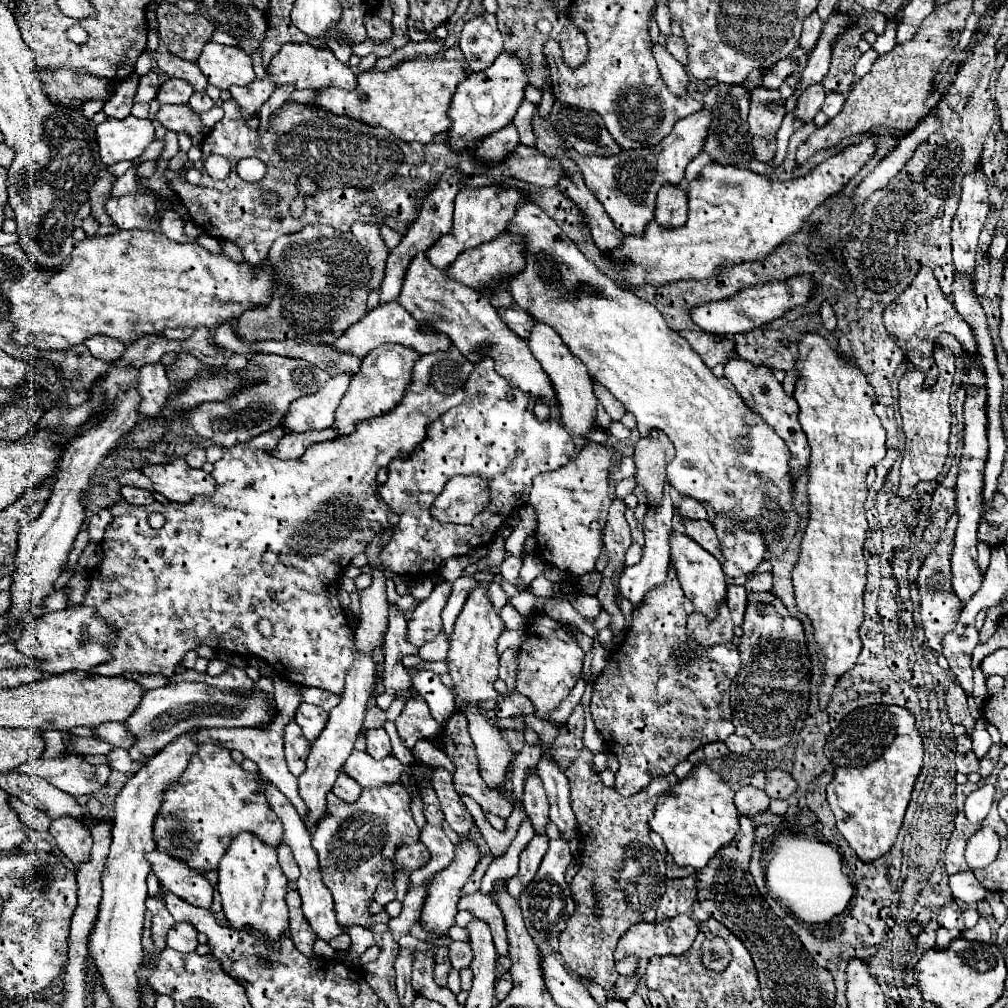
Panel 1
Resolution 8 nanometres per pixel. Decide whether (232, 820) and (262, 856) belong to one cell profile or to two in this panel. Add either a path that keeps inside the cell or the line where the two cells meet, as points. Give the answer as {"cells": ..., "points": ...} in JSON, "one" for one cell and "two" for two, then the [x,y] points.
{"cells":"two","points":[[216,871],[219,861],[229,848],[231,841],[242,832],[250,831],[252,834],[258,835],[265,843],[268,843],[268,846],[277,847]]}

